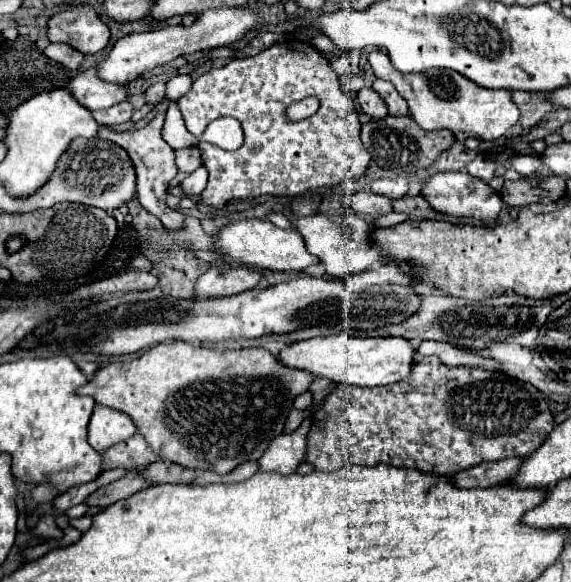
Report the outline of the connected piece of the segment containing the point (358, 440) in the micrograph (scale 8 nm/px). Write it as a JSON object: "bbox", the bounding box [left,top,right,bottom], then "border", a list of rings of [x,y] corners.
{"bbox":[306,357,554,475],"border":[[[416,357],[416,363],[412,367],[412,373],[408,379],[394,383],[392,387],[352,387],[352,385],[338,385],[326,399],[322,409],[314,415],[312,419],[312,427],[308,433],[308,451],[306,451],[306,461],[312,463],[316,467],[316,471],[336,471],[340,469],[344,463],[358,463],[358,465],[392,465],[392,467],[414,467],[426,473],[440,473],[440,475],[454,475],[458,471],[476,467],[482,461],[498,461],[498,459],[508,459],[508,457],[516,457],[516,455],[530,455],[534,453],[544,441],[546,437],[552,433],[554,429],[554,417],[542,397],[542,393],[532,387],[530,383],[512,383],[510,377],[502,375],[502,373],[492,373],[492,371],[484,371],[484,369],[470,369],[470,367],[454,367],[448,369],[438,357]]]}

